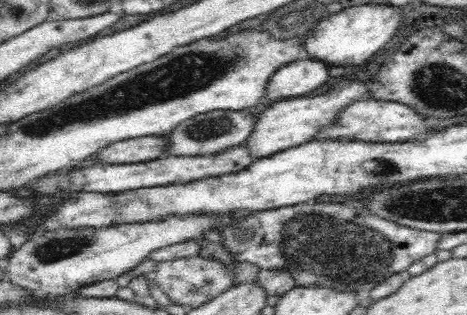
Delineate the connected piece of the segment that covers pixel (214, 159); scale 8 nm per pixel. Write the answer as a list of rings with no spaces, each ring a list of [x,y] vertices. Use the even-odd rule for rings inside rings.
[[[246,143],[236,145],[236,147],[225,149],[225,152],[211,153],[203,156],[161,156],[151,161],[141,161],[141,163],[123,163],[101,165],[95,164],[90,167],[79,168],[69,173],[59,173],[59,175],[47,175],[32,182],[33,189],[37,189],[41,195],[53,195],[61,189],[71,191],[95,191],[99,193],[121,193],[129,189],[149,188],[157,185],[185,183],[193,180],[200,180],[206,177],[220,176],[245,169],[251,162],[257,160],[249,152]]]

